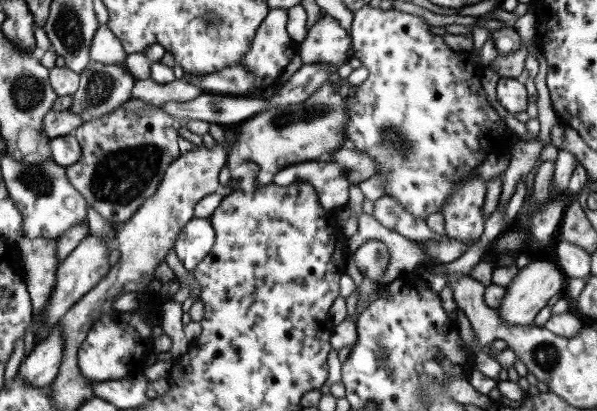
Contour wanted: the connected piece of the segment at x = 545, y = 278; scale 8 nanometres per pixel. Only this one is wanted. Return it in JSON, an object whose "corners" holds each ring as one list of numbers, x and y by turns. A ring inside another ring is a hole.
{"corners":[[543,255,539,259,533,258,524,268,518,269,514,279,504,288,505,294,500,299,500,305,496,313,505,325,533,325,533,319,537,312,547,306,547,301,555,294,561,294,563,277,557,269,552,256]]}

